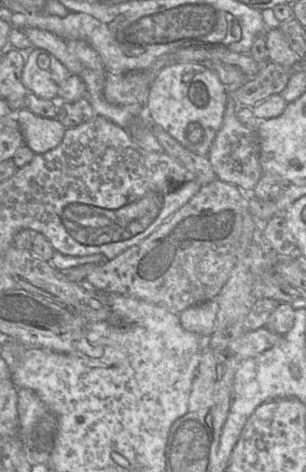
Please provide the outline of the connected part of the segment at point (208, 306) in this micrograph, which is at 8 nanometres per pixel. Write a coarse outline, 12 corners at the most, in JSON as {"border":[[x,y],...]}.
{"border":[[215,298],[179,313],[186,331],[208,339],[214,331]]}

